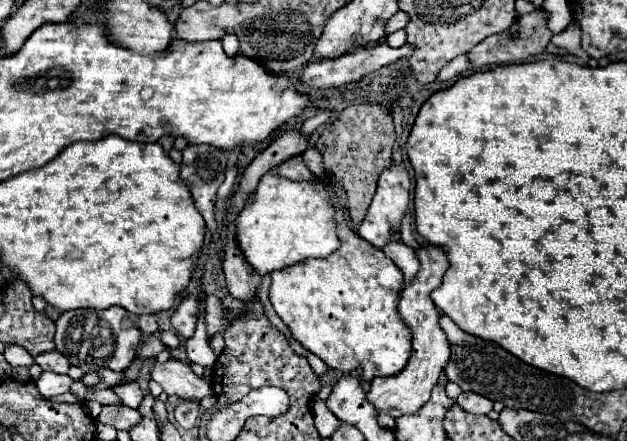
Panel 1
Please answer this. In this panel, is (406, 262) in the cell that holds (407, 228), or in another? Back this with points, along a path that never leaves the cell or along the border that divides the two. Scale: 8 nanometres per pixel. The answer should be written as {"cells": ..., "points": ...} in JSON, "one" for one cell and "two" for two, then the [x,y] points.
{"cells":"two","points":[[398,235],[402,238],[405,244],[407,244],[410,248],[412,248],[415,251]]}

